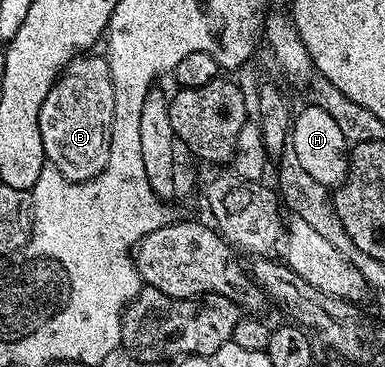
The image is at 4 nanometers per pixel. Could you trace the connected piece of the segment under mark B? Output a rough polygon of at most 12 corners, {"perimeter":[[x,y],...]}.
{"perimeter":[[72,58],[47,92],[48,165],[86,182],[109,163],[109,59]]}

